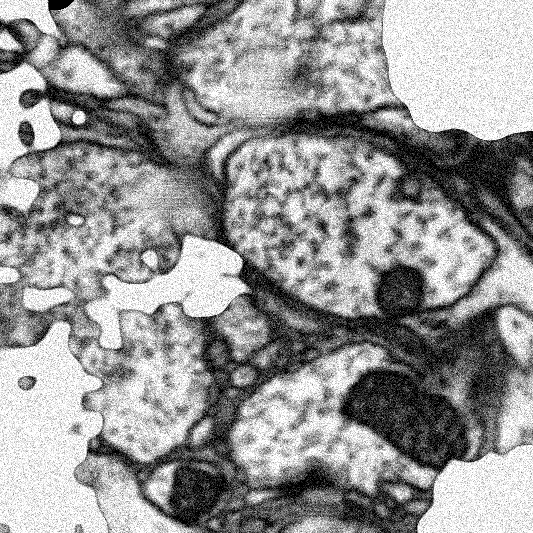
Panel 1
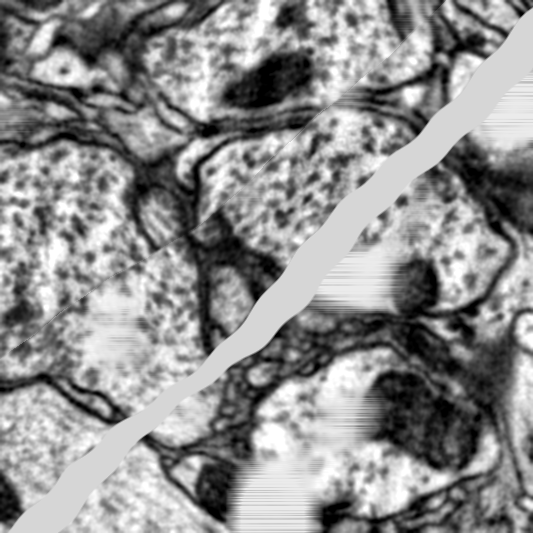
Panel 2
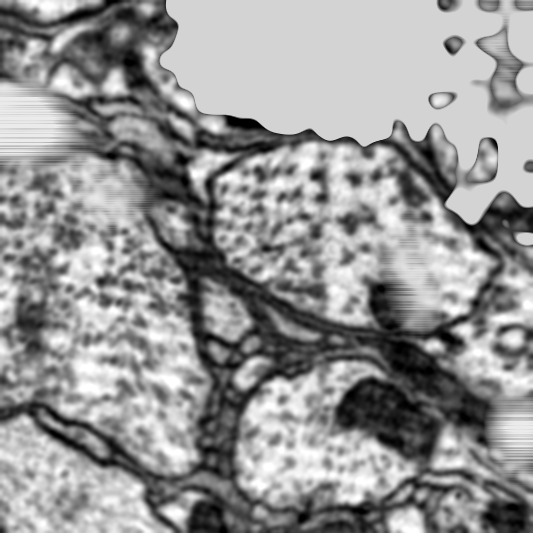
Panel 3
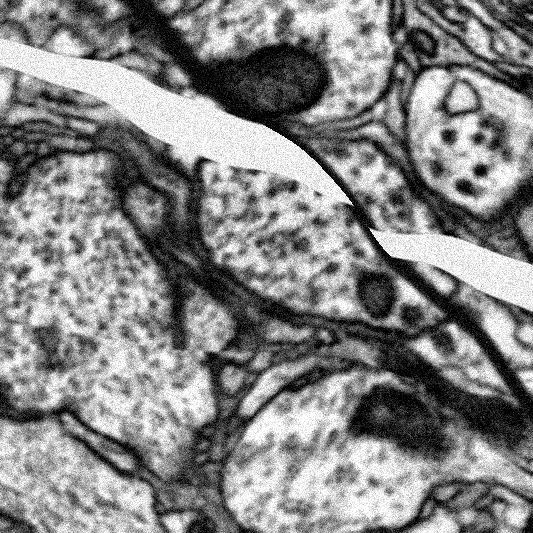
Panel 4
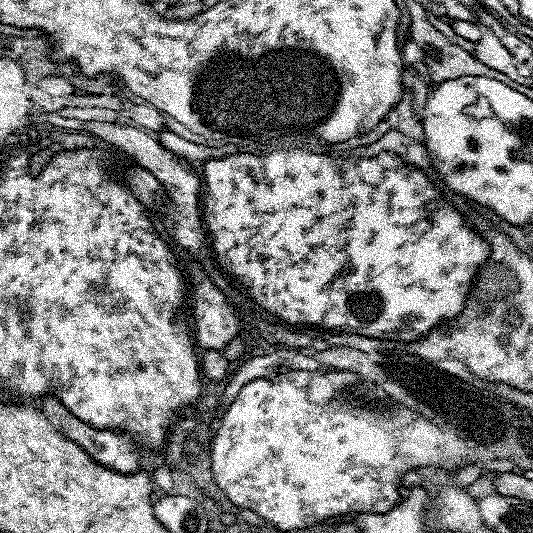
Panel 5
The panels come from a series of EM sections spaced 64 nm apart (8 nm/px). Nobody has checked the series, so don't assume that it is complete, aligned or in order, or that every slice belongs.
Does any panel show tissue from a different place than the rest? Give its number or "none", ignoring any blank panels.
none

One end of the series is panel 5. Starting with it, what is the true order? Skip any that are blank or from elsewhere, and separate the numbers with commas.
5, 4, 3, 2, 1

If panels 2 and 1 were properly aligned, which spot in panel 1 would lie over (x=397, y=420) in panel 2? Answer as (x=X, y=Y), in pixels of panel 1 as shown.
(x=379, y=410)

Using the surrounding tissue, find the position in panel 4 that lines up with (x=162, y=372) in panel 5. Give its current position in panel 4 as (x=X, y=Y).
(x=172, y=393)

